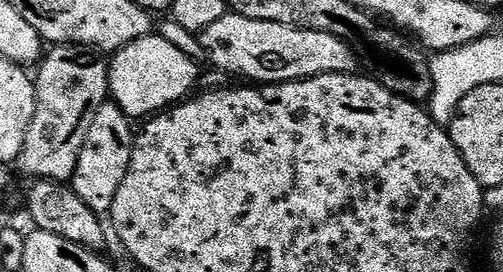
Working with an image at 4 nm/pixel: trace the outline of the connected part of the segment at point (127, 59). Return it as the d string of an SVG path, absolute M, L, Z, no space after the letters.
M151 35L128 43L128 47L118 50L109 62L110 92L113 104L118 105L131 119L149 118L179 104L195 92L194 84L199 84L199 62L188 59L180 47L172 47L168 39Z

